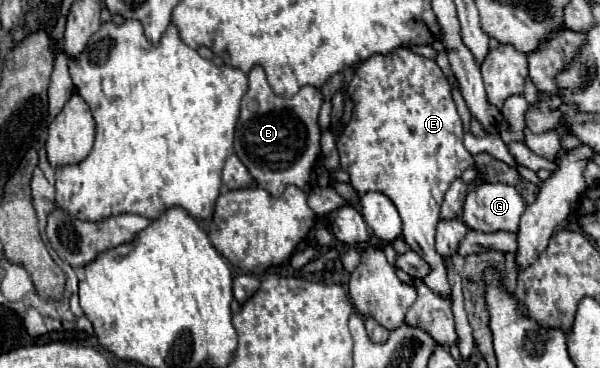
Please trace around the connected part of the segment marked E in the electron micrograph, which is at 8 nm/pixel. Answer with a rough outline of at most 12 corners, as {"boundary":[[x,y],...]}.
{"boundary":[[403,46],[365,60],[337,140],[451,300],[435,226],[475,164],[449,82]]}

